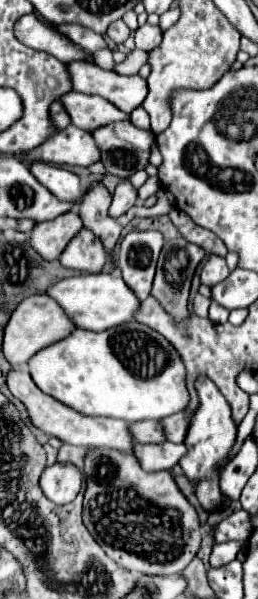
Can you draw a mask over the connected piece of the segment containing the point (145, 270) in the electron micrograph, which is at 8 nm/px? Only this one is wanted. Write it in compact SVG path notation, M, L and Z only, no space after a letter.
M129 232L119 244L119 268L123 280L133 288L139 300L145 300L151 292L157 256L163 246L161 232Z

